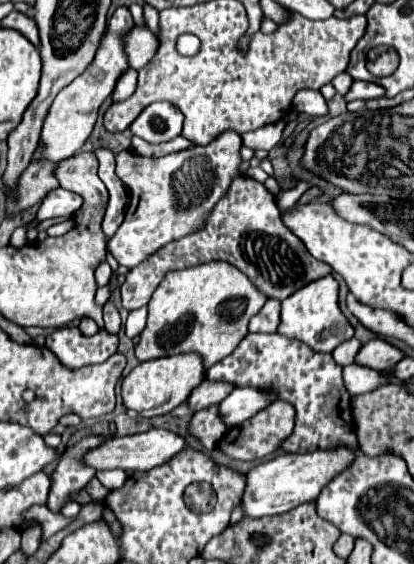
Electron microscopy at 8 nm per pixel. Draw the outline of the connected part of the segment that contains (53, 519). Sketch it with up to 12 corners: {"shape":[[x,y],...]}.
{"shape":[[45,505],[31,507],[27,517],[39,521],[43,540],[73,519],[51,513]]}

